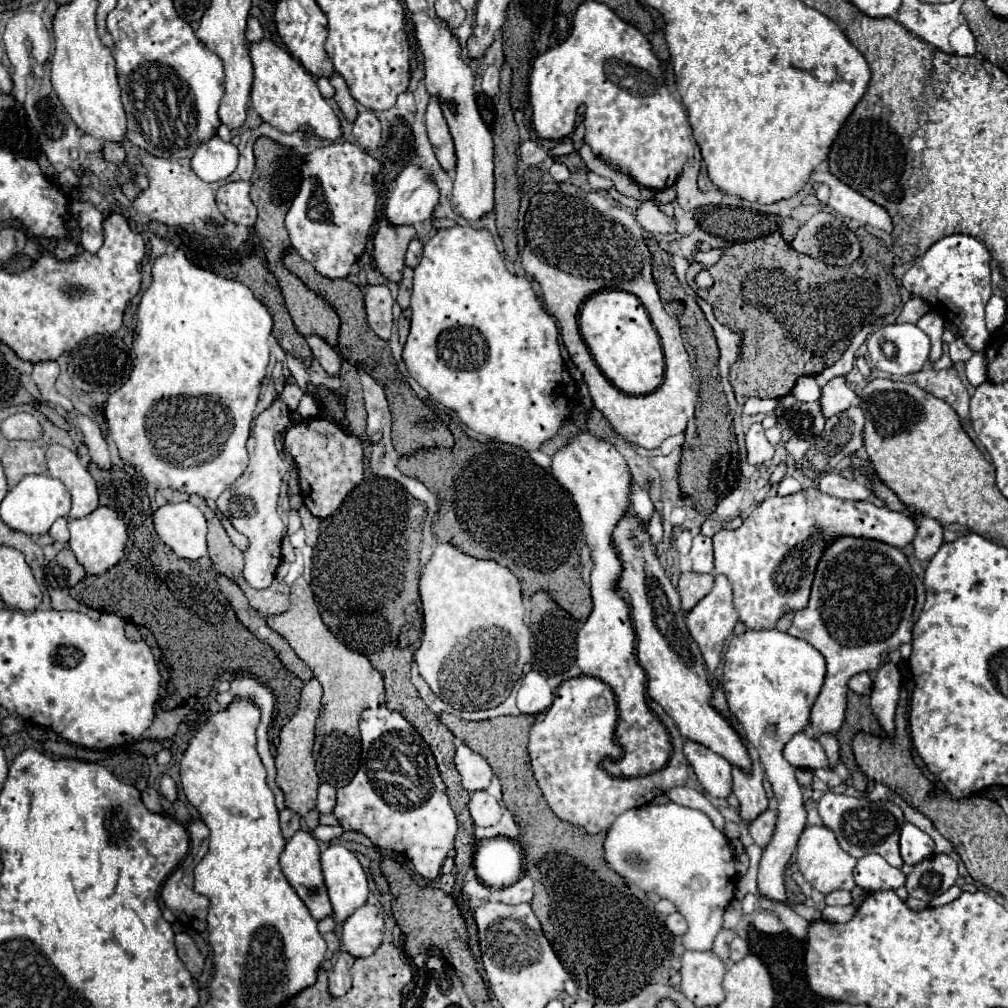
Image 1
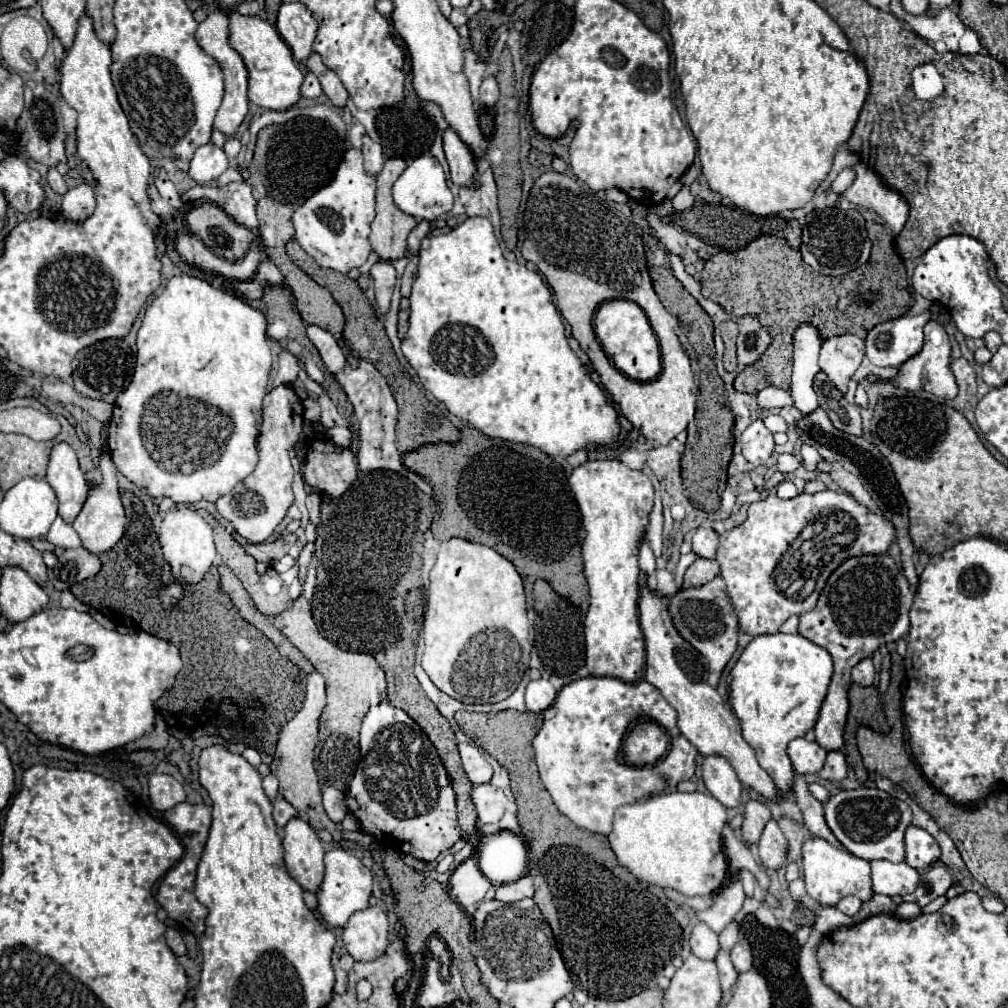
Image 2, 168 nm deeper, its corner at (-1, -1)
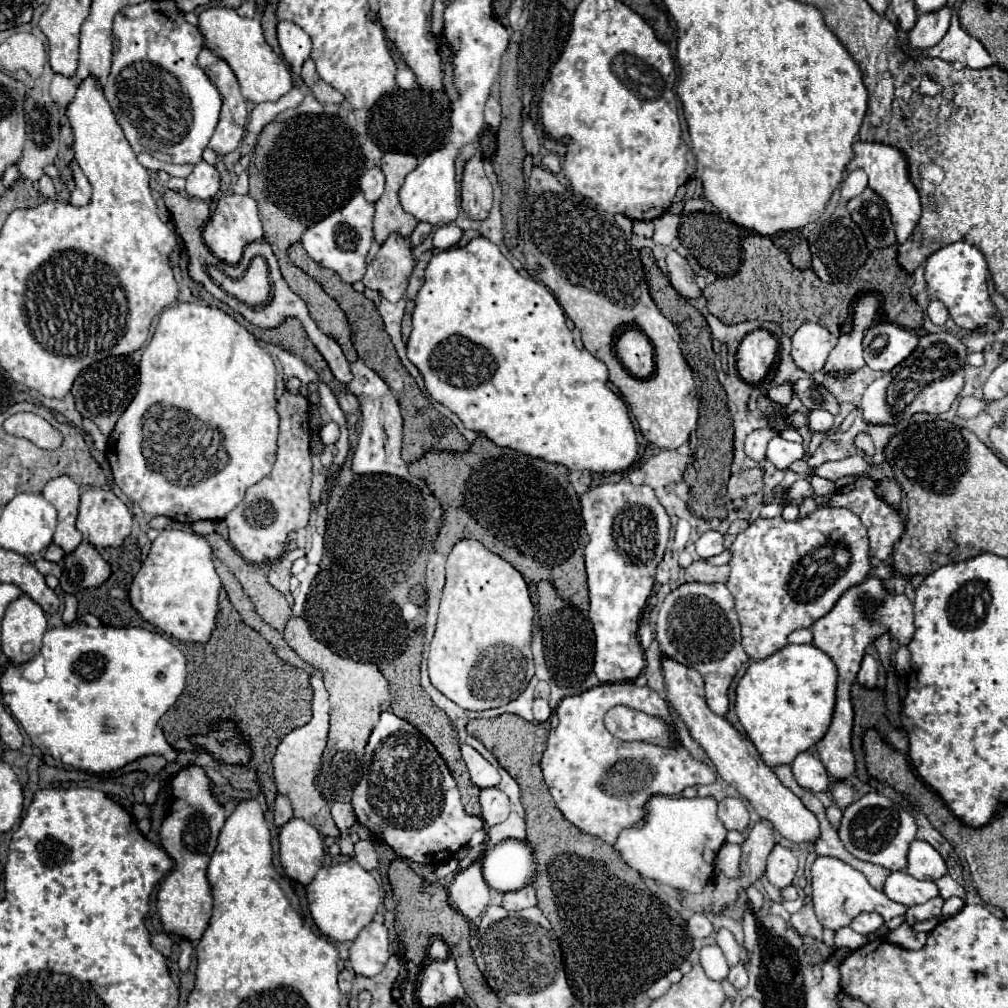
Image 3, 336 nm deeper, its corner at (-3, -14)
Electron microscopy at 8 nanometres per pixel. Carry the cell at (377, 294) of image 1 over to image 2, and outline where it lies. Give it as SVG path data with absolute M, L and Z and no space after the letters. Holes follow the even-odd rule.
M377 259L369 271L373 283L375 283L375 295L377 295L377 311L383 313L389 307L391 301L391 293L397 281L397 273L391 261L385 259Z

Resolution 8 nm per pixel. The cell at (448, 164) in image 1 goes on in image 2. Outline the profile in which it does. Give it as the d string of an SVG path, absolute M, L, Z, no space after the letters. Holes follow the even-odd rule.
M447 129L443 133L443 149L449 161L453 183L459 187L475 187L477 157L469 149L469 145L465 145L453 129Z

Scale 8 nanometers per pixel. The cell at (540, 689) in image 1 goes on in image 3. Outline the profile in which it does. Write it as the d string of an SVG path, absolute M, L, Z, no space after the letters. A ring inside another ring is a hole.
M537 698L535 704L533 704L533 716L535 716L535 722L545 722L551 716L549 702L543 700L543 698Z

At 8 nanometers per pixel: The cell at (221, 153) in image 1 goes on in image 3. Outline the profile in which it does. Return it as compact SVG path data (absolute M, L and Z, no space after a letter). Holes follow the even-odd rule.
M201 160L199 164L195 164L195 170L187 176L185 192L199 200L211 200L219 192L219 186L221 186L221 178L217 168Z

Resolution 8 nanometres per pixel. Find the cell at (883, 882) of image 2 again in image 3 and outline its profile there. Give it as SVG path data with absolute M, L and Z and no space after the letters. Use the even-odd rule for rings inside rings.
M905 870L891 872L889 878L885 880L883 892L885 892L885 896L889 900L893 900L897 904L905 904L905 906L923 904L929 898L935 898L939 894L935 882L931 882L931 880L917 880L911 874L907 874Z

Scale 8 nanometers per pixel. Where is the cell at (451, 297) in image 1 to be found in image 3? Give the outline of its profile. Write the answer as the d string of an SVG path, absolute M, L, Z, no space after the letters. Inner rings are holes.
M485 236L473 238L467 246L463 248L451 248L433 254L427 270L425 270L425 284L417 292L415 298L415 310L413 310L413 330L407 342L407 358L419 368L425 388L431 394L433 400L441 402L447 406L453 414L459 416L463 426L473 432L485 434L489 440L493 440L497 446L517 450L521 454L527 454L531 458L543 458L545 462L555 462L567 466L571 472L573 470L593 470L593 472L621 472L627 470L635 458L637 458L637 440L635 440L635 430L627 414L627 406L617 396L607 388L607 368L601 360L593 358L587 350L577 350L573 344L571 330L565 324L565 312L559 306L559 302L553 298L549 288L545 284L539 284L533 278L521 276L511 262L501 254L497 244L493 244Z

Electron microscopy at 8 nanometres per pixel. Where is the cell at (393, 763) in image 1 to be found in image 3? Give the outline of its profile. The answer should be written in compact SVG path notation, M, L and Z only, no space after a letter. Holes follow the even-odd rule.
M383 712L379 724L373 728L369 736L363 756L363 774L357 788L353 790L351 804L359 824L365 826L377 842L391 846L397 852L397 856L409 858L419 864L439 864L451 858L459 848L463 848L469 842L471 834L483 828L481 818L471 818L469 814L465 814L455 780L435 746L415 726L395 716L393 712ZM385 746L393 746L391 764L385 764Z

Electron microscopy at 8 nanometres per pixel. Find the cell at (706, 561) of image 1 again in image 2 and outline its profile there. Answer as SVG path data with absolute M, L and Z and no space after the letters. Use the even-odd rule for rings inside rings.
M699 527L693 535L693 551L703 559L713 559L719 545L719 535L713 527Z

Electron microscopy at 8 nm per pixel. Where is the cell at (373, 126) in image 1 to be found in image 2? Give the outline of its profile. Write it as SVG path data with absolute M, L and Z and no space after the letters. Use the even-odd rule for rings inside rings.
M363 137L363 159L365 159L365 171L369 175L377 175L383 169L383 149L379 143L371 141L371 137Z

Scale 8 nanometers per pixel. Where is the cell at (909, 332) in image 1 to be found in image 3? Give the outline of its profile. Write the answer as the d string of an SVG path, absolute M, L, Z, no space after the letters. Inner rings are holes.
M877 322L863 338L865 362L871 370L891 372L917 348L917 344L919 338L911 330L889 322Z

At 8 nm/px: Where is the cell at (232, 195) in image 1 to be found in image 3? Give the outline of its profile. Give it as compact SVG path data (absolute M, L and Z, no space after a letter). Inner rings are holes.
M239 194L221 196L215 204L211 220L203 228L203 240L217 258L225 260L227 264L237 264L243 254L243 248L249 242L263 240L263 226L257 214L257 202L251 196L239 196Z

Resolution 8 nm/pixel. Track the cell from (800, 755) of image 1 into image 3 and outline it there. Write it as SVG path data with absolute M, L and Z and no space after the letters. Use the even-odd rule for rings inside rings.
M801 752L793 764L793 774L799 782L799 786L811 790L811 792L825 792L829 788L829 774L821 760L811 752Z

